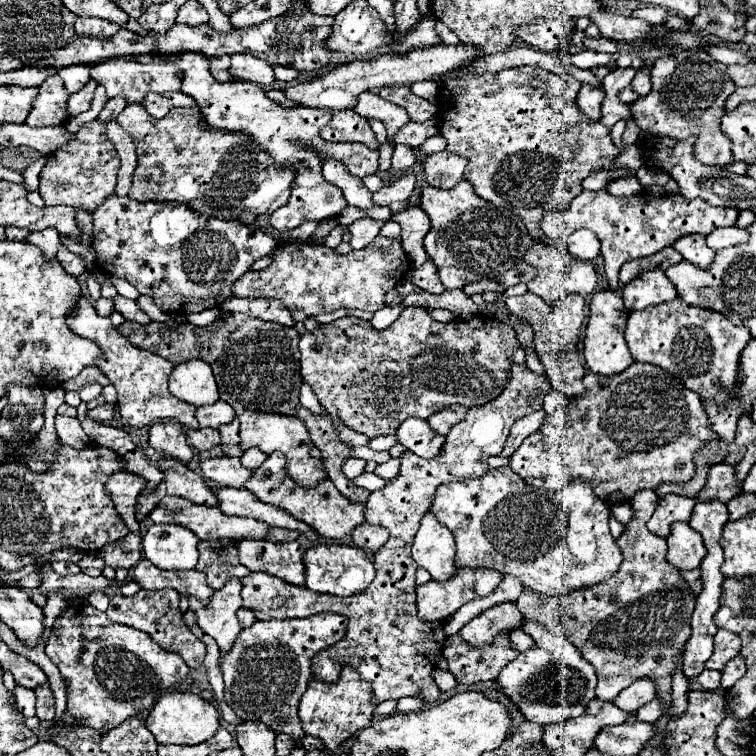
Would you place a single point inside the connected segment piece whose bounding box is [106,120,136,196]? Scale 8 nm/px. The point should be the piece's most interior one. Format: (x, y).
(123, 142)

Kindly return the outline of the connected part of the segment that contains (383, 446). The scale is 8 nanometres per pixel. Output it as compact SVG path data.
M378 436L378 438L372 438L368 446L372 450L390 450L394 444L396 444L394 436Z

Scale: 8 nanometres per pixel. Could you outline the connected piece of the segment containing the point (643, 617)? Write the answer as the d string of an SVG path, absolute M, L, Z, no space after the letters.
M654 490L636 492L630 504L634 518L616 540L624 556L616 574L604 580L604 584L578 588L564 596L542 596L524 589L516 604L525 619L545 624L548 630L557 629L558 635L566 636L592 662L598 676L596 698L614 700L620 690L638 678L648 676L656 680L656 698L636 712L638 720L656 722L670 704L670 672L674 668L674 656L678 656L690 636L690 616L696 596L682 580L680 570L672 568L664 558L666 540L646 528L658 504Z

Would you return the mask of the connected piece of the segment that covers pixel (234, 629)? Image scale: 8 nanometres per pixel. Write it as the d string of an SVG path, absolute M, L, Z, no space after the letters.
M228 580L224 588L214 590L208 604L200 604L200 600L190 598L190 610L196 612L200 628L216 640L222 654L232 648L238 632L242 630L236 618L236 612L242 606L240 588L240 580Z

